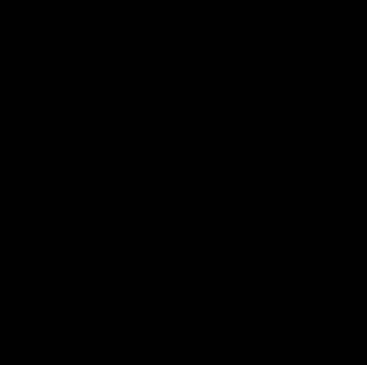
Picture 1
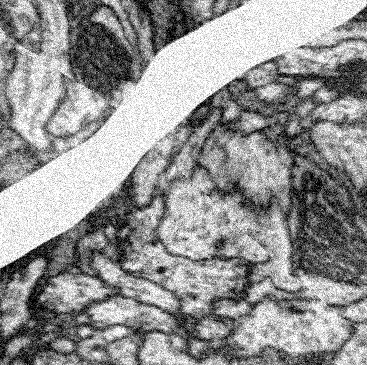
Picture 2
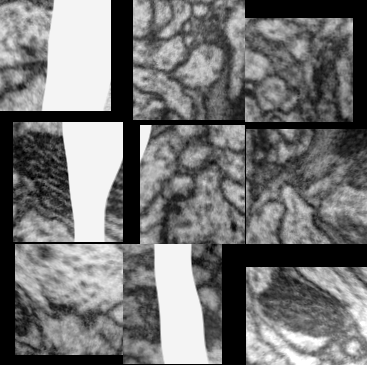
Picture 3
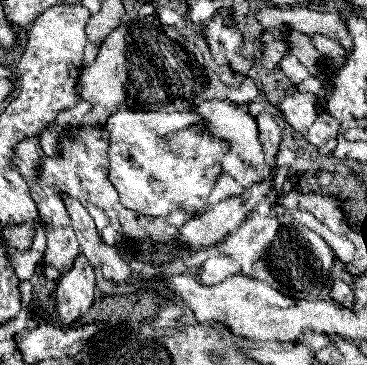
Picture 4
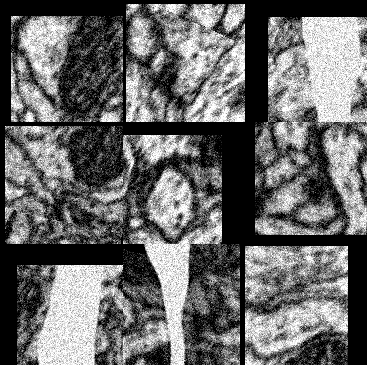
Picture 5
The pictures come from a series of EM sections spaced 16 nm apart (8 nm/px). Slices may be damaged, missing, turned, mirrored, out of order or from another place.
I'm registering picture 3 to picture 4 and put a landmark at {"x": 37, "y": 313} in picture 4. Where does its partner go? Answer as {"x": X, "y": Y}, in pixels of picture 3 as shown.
{"x": 216, "y": 20}

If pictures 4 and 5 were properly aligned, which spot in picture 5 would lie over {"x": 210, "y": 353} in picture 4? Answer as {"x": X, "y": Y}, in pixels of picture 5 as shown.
{"x": 264, "y": 279}

